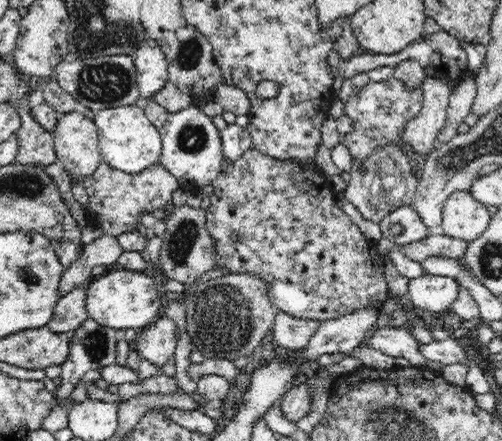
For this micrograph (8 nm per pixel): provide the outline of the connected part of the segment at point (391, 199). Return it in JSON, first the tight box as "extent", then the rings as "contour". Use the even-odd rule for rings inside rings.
{"extent":[344,145,418,225],"contour":[[[399,145],[380,147],[364,162],[364,164],[355,163],[353,171],[350,173],[352,179],[344,194],[356,207],[364,221],[372,221],[378,225],[392,211],[411,205],[418,182],[412,175],[407,157],[401,152]]]}

